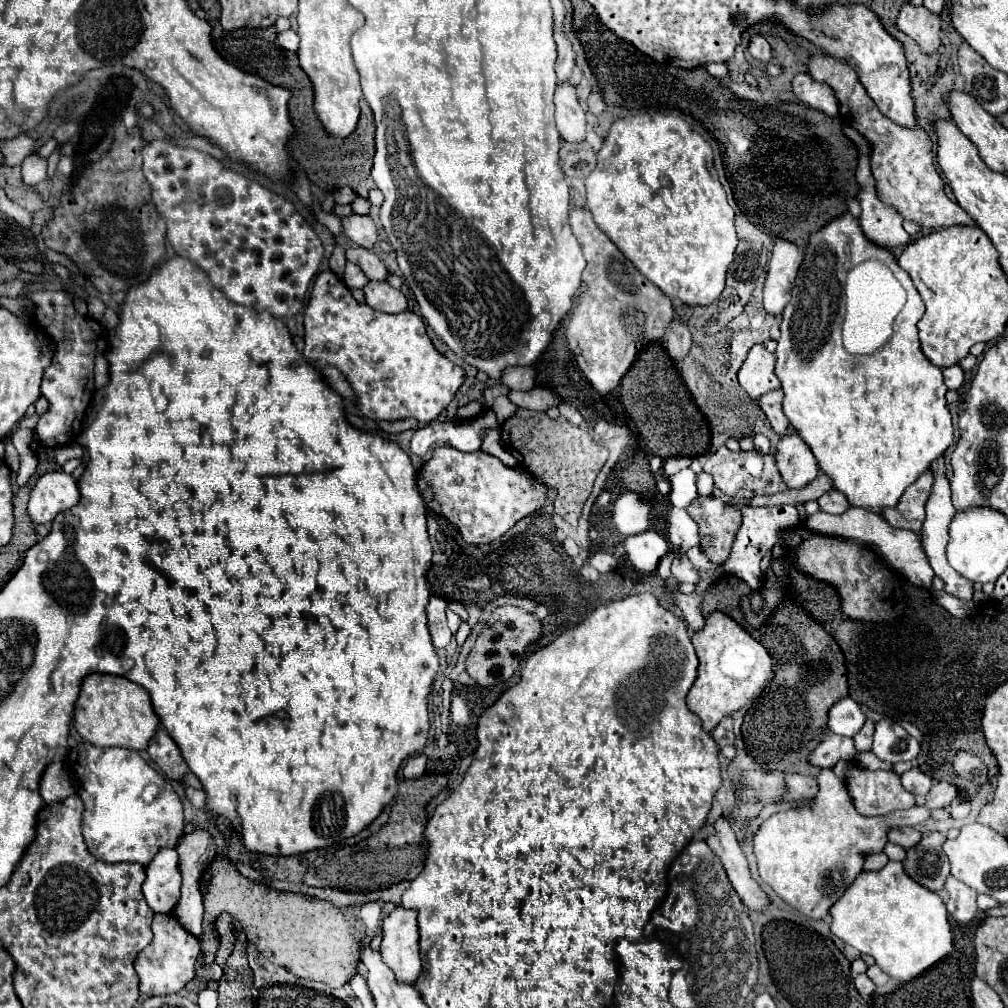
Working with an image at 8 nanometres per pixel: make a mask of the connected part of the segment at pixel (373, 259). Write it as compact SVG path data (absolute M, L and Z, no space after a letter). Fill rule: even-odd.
M349 248L347 250L347 260L353 262L353 264L357 264L367 274L369 280L387 280L389 278L387 266L371 250L365 250L365 248Z

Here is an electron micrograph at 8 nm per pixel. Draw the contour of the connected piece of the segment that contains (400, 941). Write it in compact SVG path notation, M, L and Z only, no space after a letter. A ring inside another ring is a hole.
M397 906L383 920L381 958L393 970L397 982L415 986L423 968L419 958L417 914L413 910Z

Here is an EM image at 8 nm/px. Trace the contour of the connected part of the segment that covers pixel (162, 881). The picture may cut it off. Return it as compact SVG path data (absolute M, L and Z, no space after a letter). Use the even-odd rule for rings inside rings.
M165 848L147 864L143 894L155 914L173 912L181 896L181 874L177 868L175 850Z

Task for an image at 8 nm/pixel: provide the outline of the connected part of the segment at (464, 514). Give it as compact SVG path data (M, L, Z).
M451 446L435 448L433 456L423 464L421 476L417 484L427 508L453 522L467 544L479 546L495 542L521 518L543 506L547 490L539 480L505 466L491 454L481 450L465 454Z

